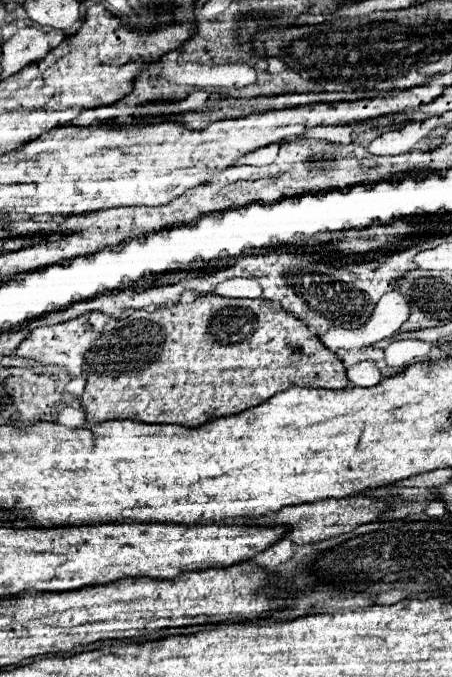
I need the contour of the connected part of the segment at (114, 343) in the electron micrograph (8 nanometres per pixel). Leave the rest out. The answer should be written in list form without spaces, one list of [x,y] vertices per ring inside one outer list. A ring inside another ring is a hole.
[[[210,293],[188,305],[178,303],[150,313],[146,309],[134,311],[130,317],[116,319],[110,325],[116,325],[116,329],[108,331],[106,325],[102,337],[96,341],[104,345],[86,353],[88,379],[82,393],[82,409],[88,425],[110,419],[132,419],[200,427],[216,417],[236,415],[256,407],[288,387],[344,389],[348,385],[342,361],[318,341],[318,335],[294,315],[282,309],[274,311],[262,299],[228,299]]]

